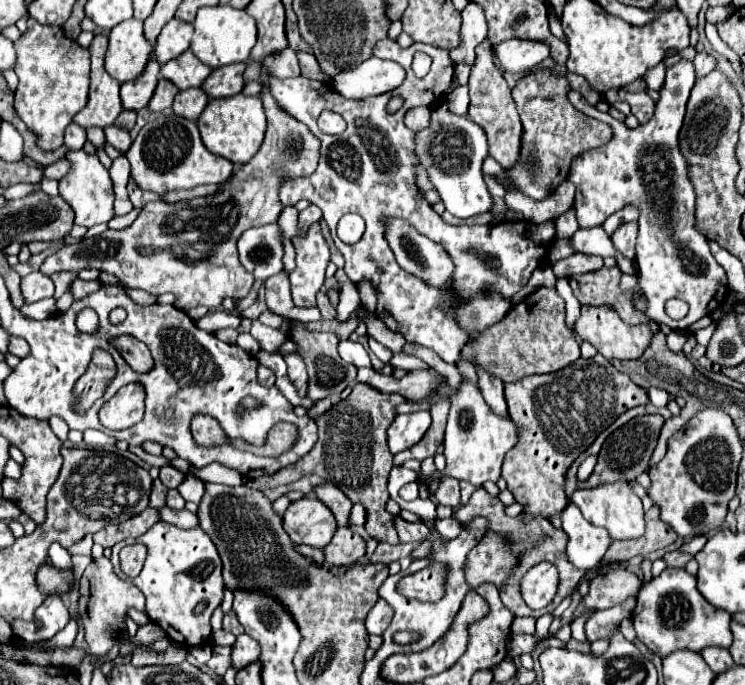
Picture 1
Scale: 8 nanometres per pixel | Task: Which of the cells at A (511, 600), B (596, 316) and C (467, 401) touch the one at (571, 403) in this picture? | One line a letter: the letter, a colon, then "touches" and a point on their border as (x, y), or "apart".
A: touches (536, 515)
B: touches (603, 356)
C: touches (513, 446)

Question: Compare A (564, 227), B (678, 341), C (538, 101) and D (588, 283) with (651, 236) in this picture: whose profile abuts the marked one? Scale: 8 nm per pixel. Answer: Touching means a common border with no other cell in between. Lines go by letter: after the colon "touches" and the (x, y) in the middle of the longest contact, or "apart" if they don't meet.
A: touches (576, 217)
B: touches (679, 329)
C: touches (591, 117)
D: touches (644, 315)

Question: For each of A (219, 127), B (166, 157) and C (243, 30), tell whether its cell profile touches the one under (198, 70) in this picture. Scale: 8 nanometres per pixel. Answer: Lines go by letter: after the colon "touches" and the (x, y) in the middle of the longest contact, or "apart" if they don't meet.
A: apart
B: apart
C: touches (198, 59)

